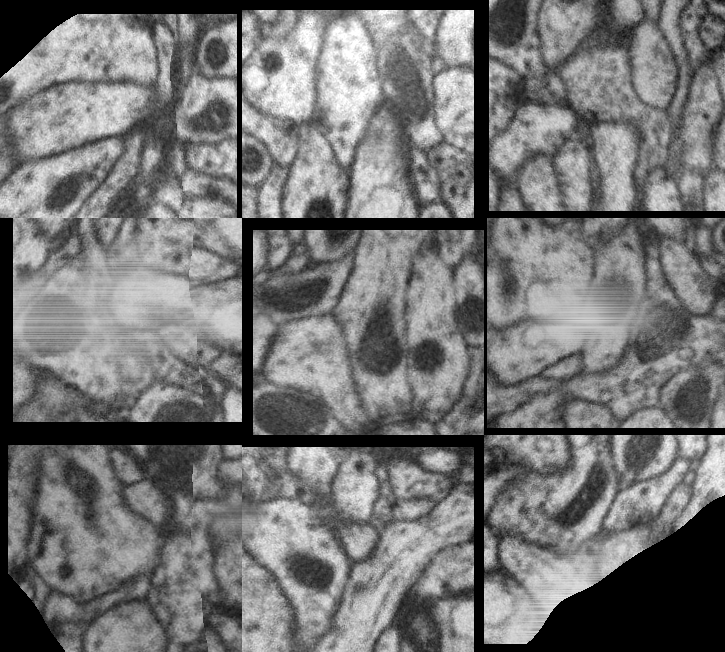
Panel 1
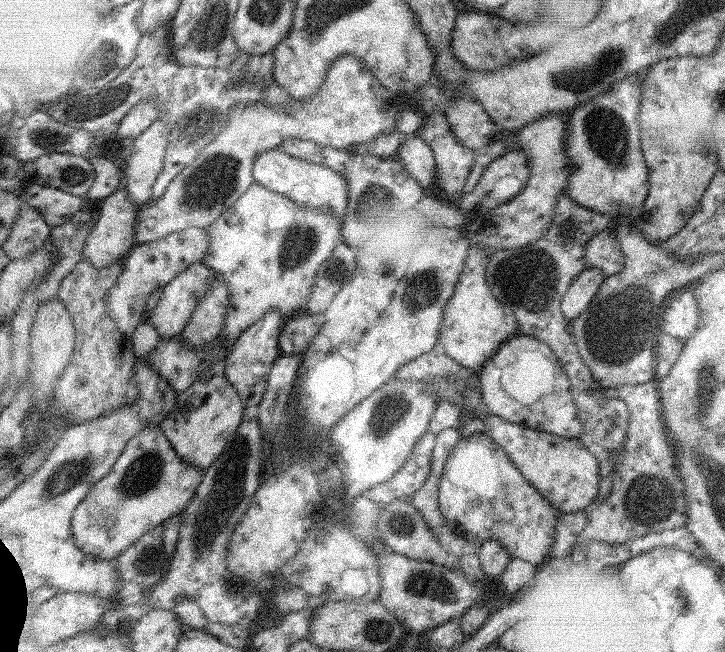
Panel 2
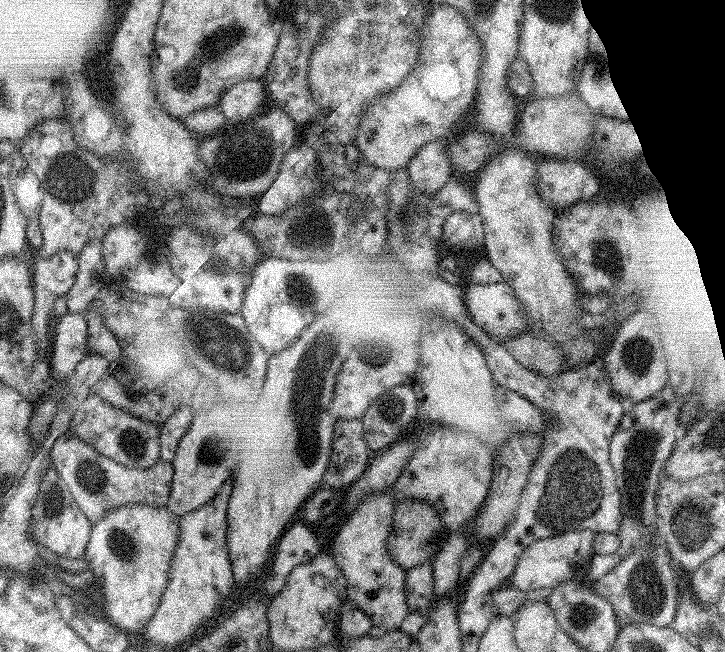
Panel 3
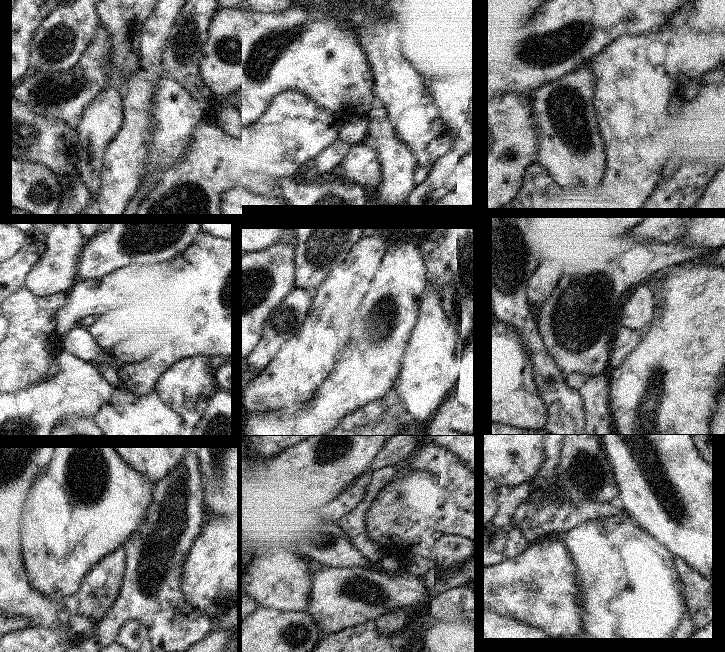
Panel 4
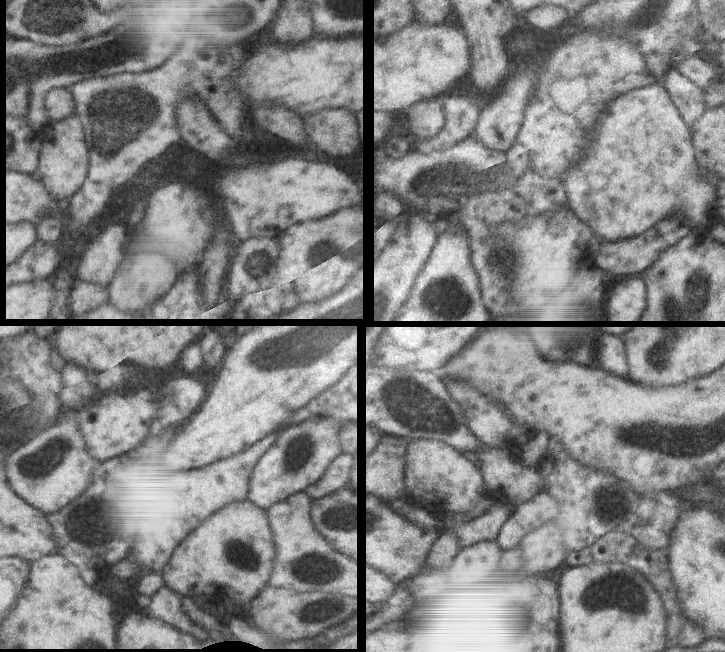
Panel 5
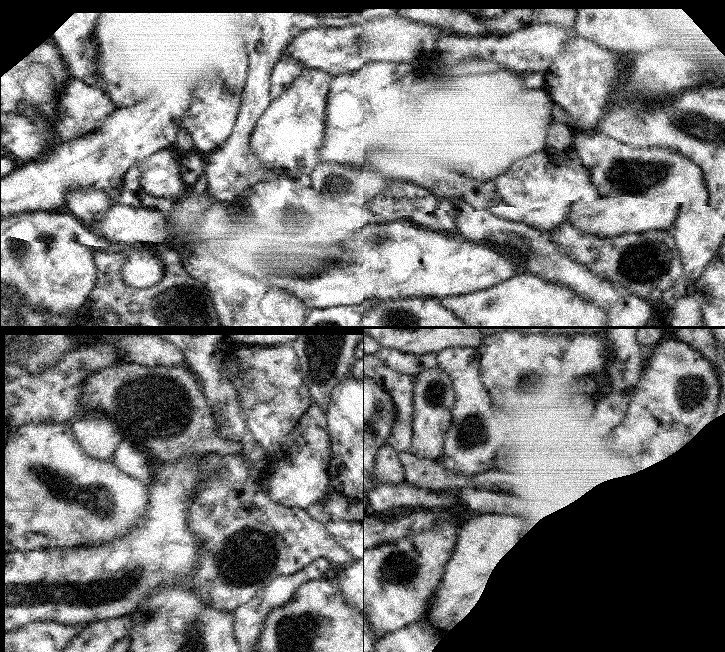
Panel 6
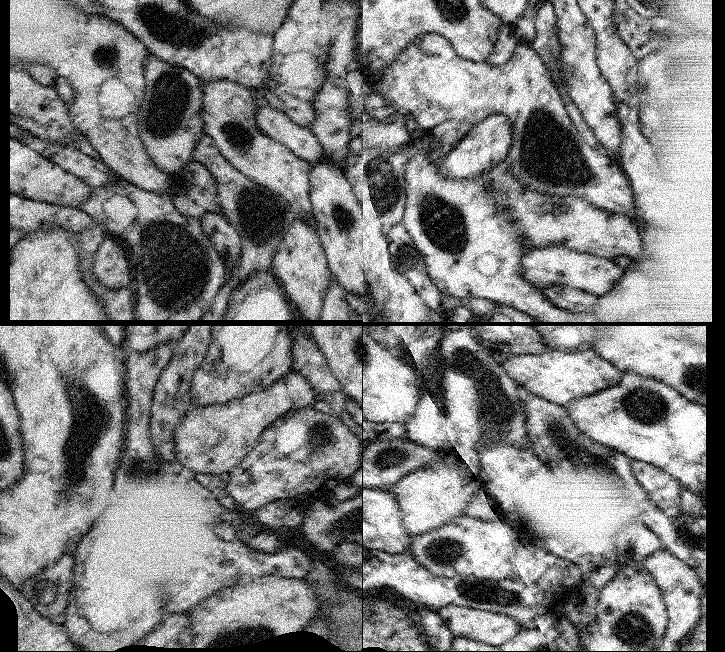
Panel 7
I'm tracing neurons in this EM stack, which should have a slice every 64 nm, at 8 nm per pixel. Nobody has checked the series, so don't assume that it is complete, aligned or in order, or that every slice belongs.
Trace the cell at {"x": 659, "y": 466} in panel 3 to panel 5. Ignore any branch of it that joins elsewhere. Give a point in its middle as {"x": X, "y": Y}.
{"x": 142, "y": 43}

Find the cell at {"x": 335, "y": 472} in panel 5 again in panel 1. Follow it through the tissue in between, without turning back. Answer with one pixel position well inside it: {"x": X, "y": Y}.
{"x": 267, "y": 209}

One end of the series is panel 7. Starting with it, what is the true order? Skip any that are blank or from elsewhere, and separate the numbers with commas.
7, 4, 2, 1, 6, 3, 5

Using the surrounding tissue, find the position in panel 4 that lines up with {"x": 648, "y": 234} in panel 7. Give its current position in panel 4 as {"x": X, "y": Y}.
{"x": 63, "y": 300}

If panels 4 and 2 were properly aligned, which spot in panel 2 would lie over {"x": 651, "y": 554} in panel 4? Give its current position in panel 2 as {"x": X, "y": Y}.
{"x": 710, "y": 572}

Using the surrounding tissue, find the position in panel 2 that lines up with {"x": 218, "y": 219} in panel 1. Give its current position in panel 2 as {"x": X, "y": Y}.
{"x": 488, "y": 485}

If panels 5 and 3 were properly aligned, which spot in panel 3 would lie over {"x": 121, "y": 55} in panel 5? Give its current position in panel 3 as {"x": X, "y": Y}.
{"x": 631, "y": 470}

